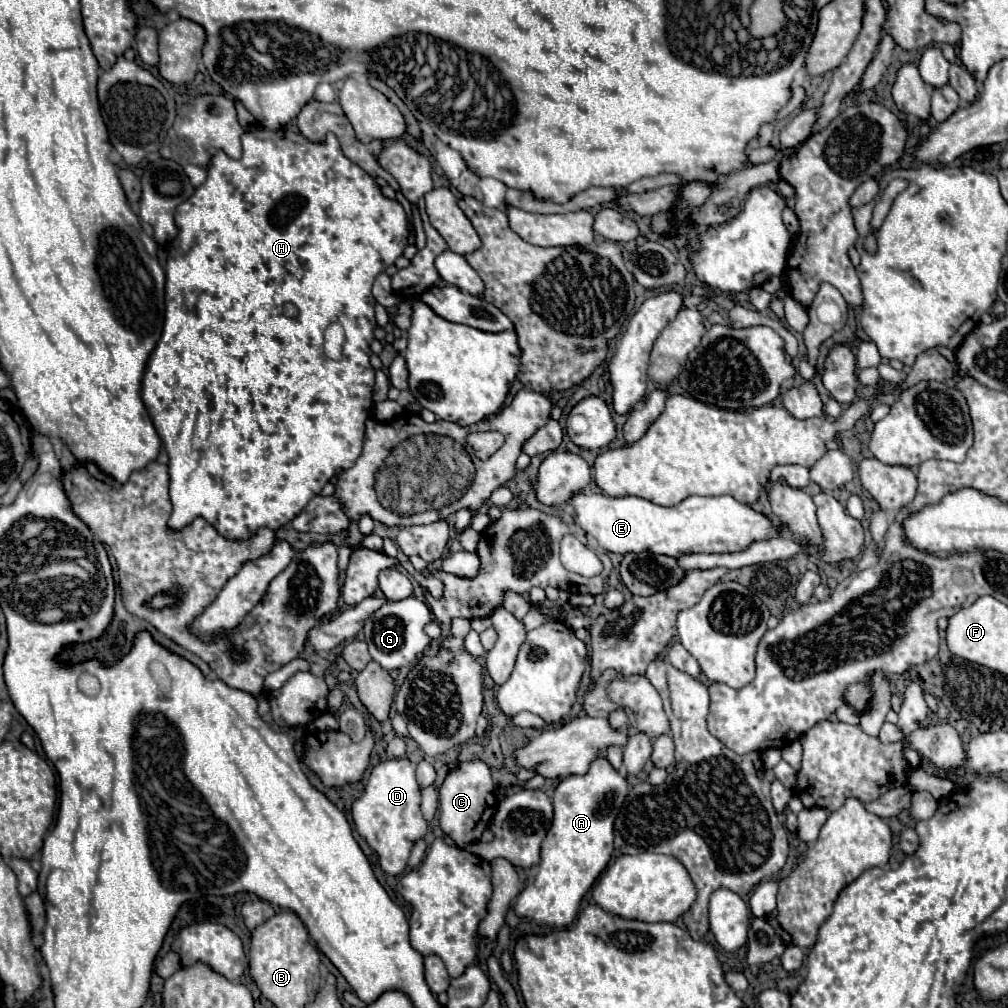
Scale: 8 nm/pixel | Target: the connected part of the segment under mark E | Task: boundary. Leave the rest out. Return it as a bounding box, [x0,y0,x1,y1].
[567,493,773,557]

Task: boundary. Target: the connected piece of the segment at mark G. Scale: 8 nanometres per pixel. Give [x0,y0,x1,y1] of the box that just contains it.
[365,597,433,671]

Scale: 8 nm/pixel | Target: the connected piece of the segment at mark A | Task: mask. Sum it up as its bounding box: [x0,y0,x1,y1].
[513,757,629,929]

